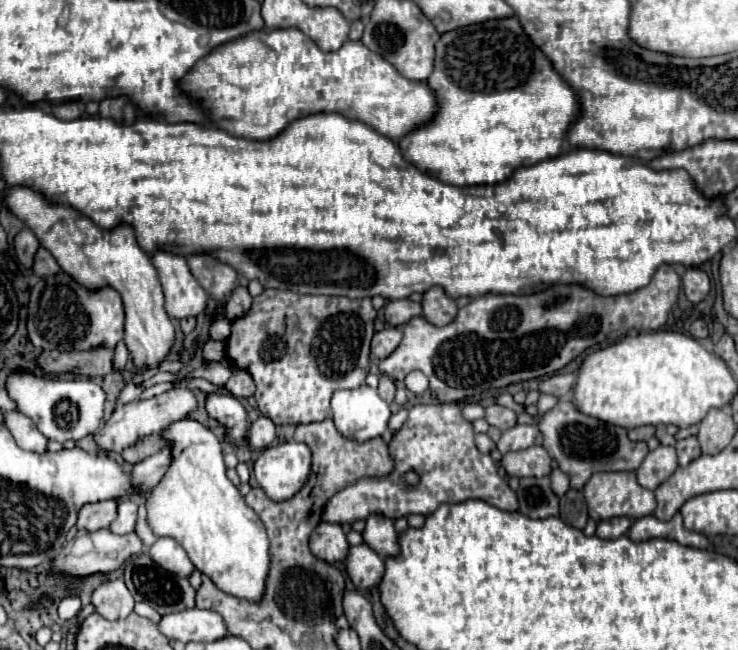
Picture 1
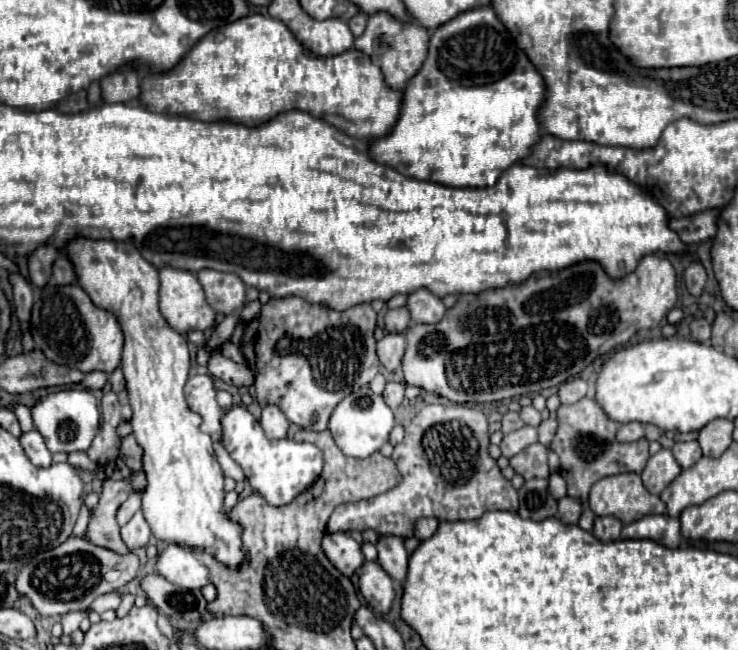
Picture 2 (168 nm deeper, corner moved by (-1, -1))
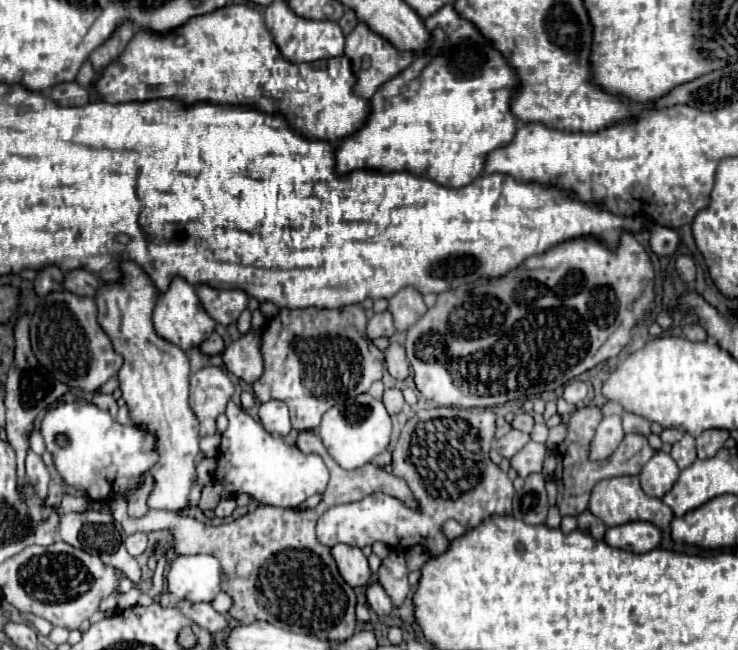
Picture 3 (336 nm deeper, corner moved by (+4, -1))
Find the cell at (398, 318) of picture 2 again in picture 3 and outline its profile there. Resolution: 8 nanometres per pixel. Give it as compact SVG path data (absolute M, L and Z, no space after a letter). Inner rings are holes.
M390 311L384 313L376 313L366 327L366 335L368 339L376 339L376 337L392 337L396 333L394 329L394 321L390 317Z

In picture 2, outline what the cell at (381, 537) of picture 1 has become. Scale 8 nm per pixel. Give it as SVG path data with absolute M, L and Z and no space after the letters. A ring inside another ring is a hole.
M383 537L377 543L377 551L379 551L377 563L387 571L387 575L391 579L405 581L409 553L405 551L403 539L399 539L399 537Z

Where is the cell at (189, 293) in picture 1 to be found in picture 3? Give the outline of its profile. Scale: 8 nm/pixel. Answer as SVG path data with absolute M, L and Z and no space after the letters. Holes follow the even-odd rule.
M174 277L168 291L160 293L156 307L154 307L154 313L152 313L152 321L154 321L154 329L160 337L164 337L170 343L176 343L184 351L188 347L200 345L214 331L214 325L216 325L216 321L202 309L200 301L194 293L194 285L190 285L182 277Z

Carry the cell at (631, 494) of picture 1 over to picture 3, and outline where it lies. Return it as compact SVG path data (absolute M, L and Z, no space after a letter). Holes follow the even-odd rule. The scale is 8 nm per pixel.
M610 477L610 479L602 479L600 483L596 483L596 487L592 489L590 495L590 503L588 509L600 517L608 527L614 525L624 525L628 521L650 521L660 529L666 529L674 517L672 509L666 507L660 499L656 497L648 497L644 495L644 491L640 489L640 481L638 477Z

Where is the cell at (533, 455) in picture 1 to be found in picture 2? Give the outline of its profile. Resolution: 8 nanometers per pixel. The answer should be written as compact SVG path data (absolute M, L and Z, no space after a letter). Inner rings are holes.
M533 443L511 459L511 467L515 469L515 473L523 475L525 479L533 479L533 477L547 479L549 477L547 453L549 453L547 447L543 447L541 443Z

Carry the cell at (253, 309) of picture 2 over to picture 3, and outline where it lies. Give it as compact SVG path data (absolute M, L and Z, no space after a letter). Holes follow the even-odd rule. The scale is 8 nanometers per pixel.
M256 311L256 331L242 335L238 341L228 345L222 355L224 367L232 375L242 379L244 383L254 383L262 375L262 357L260 357L260 347L258 347L260 335L258 333L264 323L266 323L264 315Z

